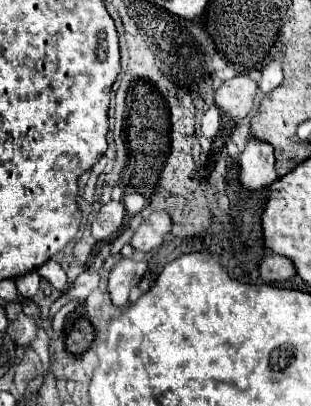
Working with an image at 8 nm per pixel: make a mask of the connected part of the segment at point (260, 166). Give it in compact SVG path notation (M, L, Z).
M249 139L245 151L239 157L239 181L245 189L257 191L263 185L271 185L277 179L273 147L259 139Z

